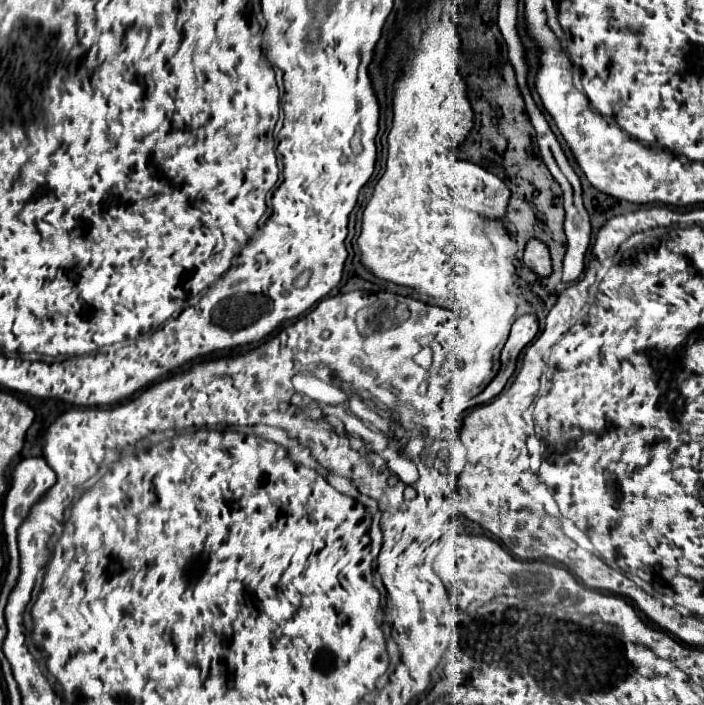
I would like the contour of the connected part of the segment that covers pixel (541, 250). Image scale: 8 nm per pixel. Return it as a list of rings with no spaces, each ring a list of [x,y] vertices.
[[[531,239],[523,253],[523,265],[527,265],[539,279],[549,277],[551,275],[551,259],[549,259],[547,247],[541,241]]]

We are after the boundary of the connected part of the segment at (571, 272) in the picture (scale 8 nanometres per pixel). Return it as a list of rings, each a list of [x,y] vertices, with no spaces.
[[[571,179],[573,187],[573,203],[565,203],[565,257],[563,257],[563,283],[573,283],[579,279],[583,273],[583,261],[585,261],[585,251],[591,241],[591,223],[589,215],[583,207],[581,201],[581,185],[579,181]]]

